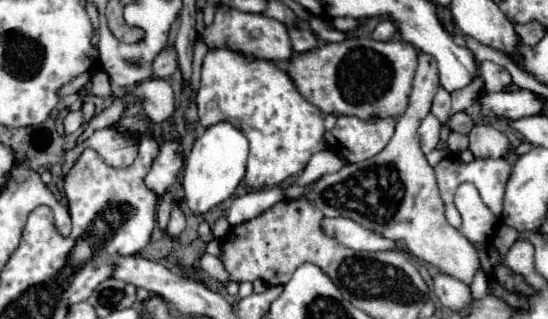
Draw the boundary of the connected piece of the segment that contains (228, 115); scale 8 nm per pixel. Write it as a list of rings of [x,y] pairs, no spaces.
[[[211,48],[203,60],[197,108],[203,128],[217,122],[231,122],[247,136],[249,162],[245,182],[255,190],[283,184],[287,178],[303,172],[315,152],[327,150],[319,108],[303,100],[287,72],[269,60],[247,64],[247,58],[239,52]]]

